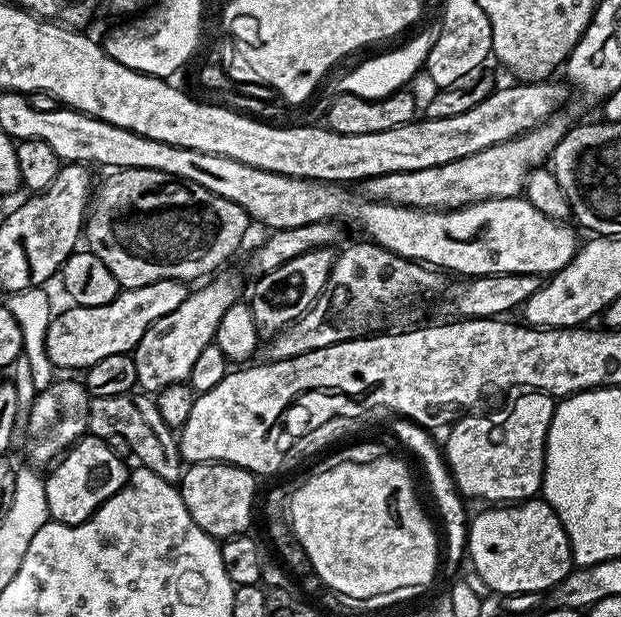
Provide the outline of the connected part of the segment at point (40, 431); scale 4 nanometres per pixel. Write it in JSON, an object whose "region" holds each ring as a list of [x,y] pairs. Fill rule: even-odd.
{"region":[[[62,379],[55,381],[35,396],[29,406],[31,409],[26,423],[26,453],[33,466],[49,466],[85,436],[89,398],[89,393],[81,382]]]}

